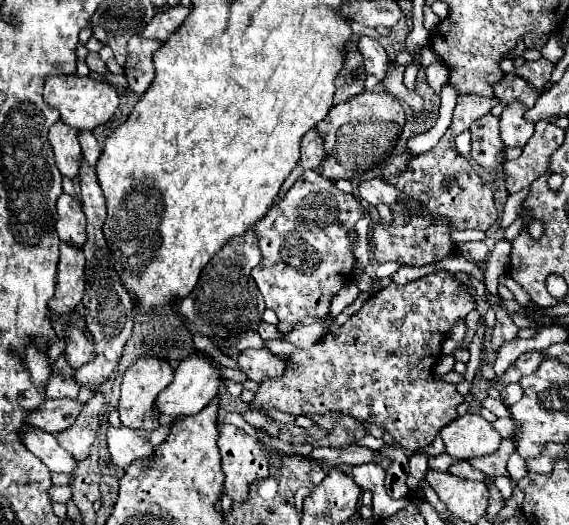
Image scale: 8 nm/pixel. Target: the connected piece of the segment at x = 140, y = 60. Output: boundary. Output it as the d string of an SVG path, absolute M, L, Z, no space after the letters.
M135 34L127 44L129 60L125 64L125 76L131 90L139 96L151 86L155 78L153 54L159 50L161 44L163 42L155 42L155 38L143 38L141 34Z

